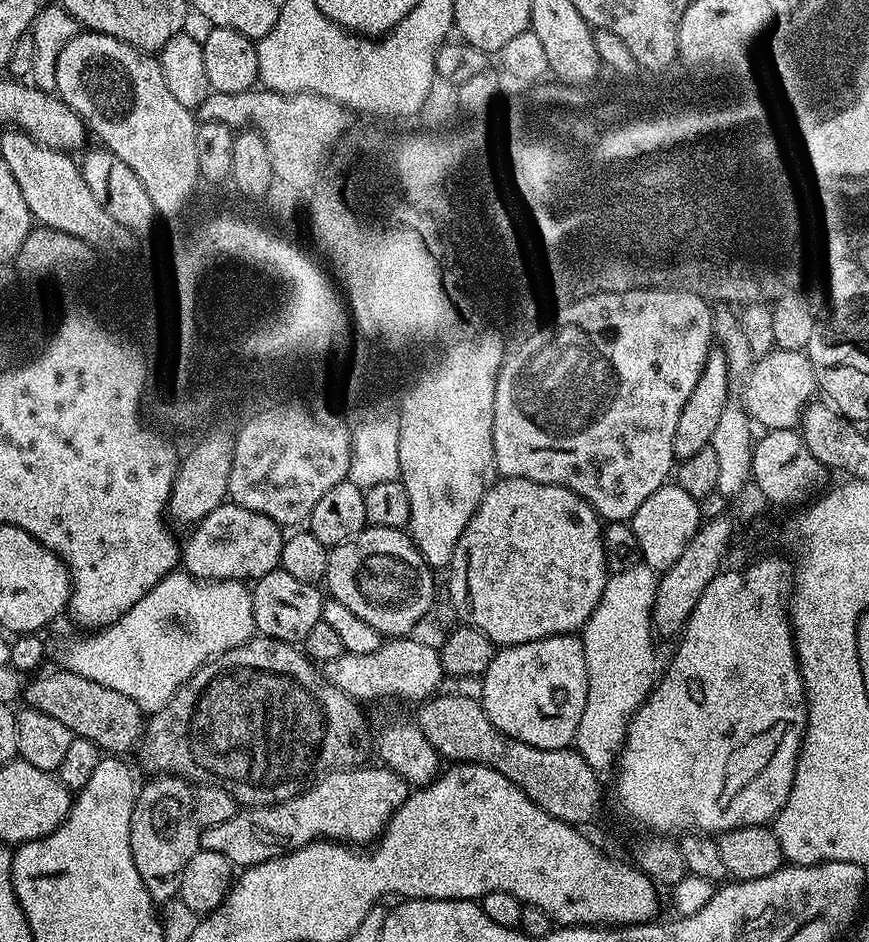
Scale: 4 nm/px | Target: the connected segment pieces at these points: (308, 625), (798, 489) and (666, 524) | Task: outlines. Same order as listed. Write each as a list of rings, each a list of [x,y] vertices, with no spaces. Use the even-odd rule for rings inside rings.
[[[281,567],[255,581],[251,594],[256,632],[287,644],[299,645],[306,638],[307,632],[314,627],[314,622],[321,620],[326,596],[320,590],[310,582],[298,582],[298,578],[286,574]]]
[[[796,428],[768,430],[764,437],[752,445],[752,481],[762,490],[765,501],[776,504],[792,504],[800,500],[826,472],[823,464],[806,450],[806,442]]]
[[[669,482],[663,488],[654,490],[642,506],[632,515],[631,526],[634,530],[634,538],[638,538],[638,550],[640,559],[655,572],[662,573],[682,555],[682,550],[690,546],[694,534],[700,529],[702,519],[699,512],[699,500],[690,498],[686,490],[682,490],[675,482]]]

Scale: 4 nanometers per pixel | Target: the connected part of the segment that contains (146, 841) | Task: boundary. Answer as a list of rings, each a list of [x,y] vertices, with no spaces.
[[[156,774],[148,785],[141,787],[136,794],[136,804],[130,814],[130,850],[146,890],[152,899],[165,902],[177,899],[183,870],[190,858],[201,849],[201,825],[194,811],[194,788],[182,776]]]

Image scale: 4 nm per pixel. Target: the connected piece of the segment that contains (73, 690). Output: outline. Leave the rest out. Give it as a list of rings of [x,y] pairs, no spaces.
[[[65,668],[31,679],[22,700],[27,707],[57,719],[75,737],[84,737],[110,754],[133,751],[143,737],[144,713],[132,699]]]

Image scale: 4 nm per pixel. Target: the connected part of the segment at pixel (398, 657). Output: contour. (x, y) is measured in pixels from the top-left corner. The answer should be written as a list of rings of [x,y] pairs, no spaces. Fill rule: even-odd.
[[[385,639],[378,650],[373,650],[370,654],[343,652],[338,658],[330,658],[322,665],[324,677],[357,702],[378,696],[401,696],[404,700],[423,701],[439,689],[436,687],[439,686],[440,679],[445,679],[446,673],[439,651],[420,640],[412,639]]]

